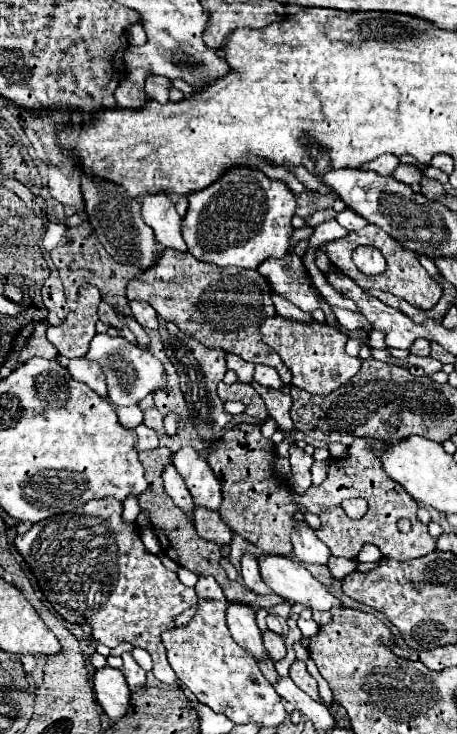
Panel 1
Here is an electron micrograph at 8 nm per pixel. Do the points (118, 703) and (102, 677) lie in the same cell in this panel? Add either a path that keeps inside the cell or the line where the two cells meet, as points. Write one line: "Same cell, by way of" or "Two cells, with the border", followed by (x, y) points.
Same cell, by way of (110, 690)

